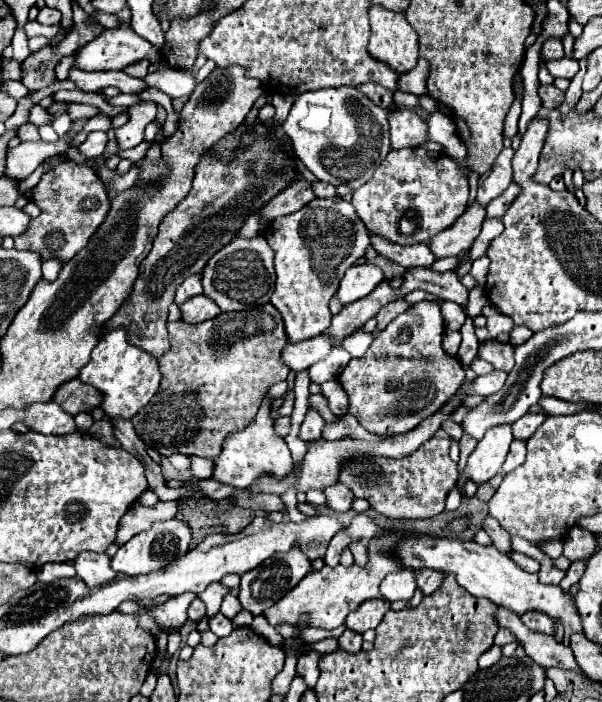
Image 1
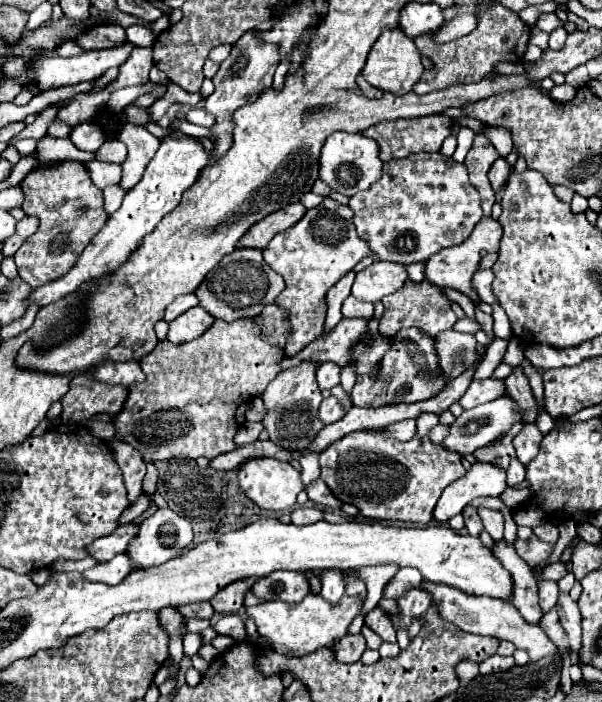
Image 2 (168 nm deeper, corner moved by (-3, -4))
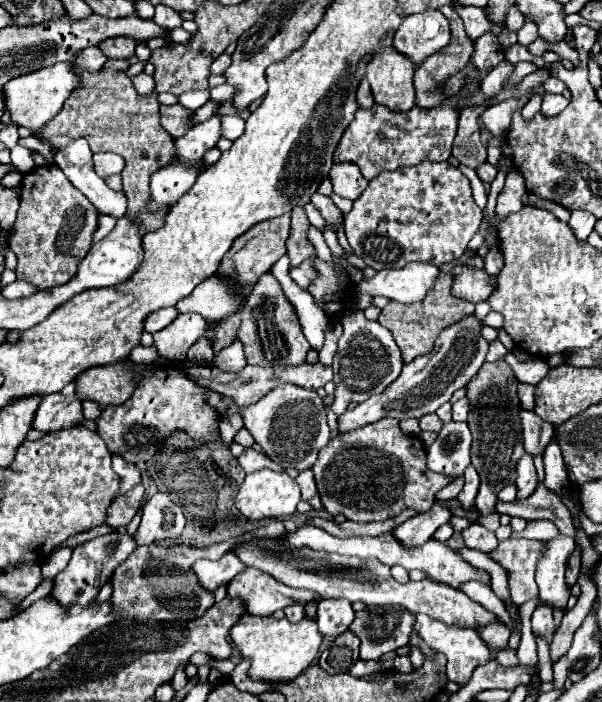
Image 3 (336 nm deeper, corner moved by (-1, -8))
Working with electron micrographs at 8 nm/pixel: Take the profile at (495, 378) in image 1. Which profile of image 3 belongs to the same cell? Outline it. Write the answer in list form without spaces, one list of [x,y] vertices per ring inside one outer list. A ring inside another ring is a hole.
[[[461,398],[453,404],[453,420],[467,420],[469,414],[469,398]]]

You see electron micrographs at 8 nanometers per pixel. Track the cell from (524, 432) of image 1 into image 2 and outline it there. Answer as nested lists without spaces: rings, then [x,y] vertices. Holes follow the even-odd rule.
[[[525,424],[525,428],[515,436],[513,444],[517,450],[517,458],[523,466],[529,464],[529,460],[533,460],[533,456],[537,456],[541,438],[543,438],[543,434],[539,432],[539,428],[535,424]]]

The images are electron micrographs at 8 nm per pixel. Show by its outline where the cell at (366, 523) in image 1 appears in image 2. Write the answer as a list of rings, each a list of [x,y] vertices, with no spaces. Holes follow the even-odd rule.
[[[333,568],[329,572],[325,572],[323,576],[323,590],[321,590],[321,596],[325,600],[329,600],[331,604],[339,604],[341,602],[341,596],[345,594],[345,586],[343,586],[343,580],[341,580],[341,572]]]

